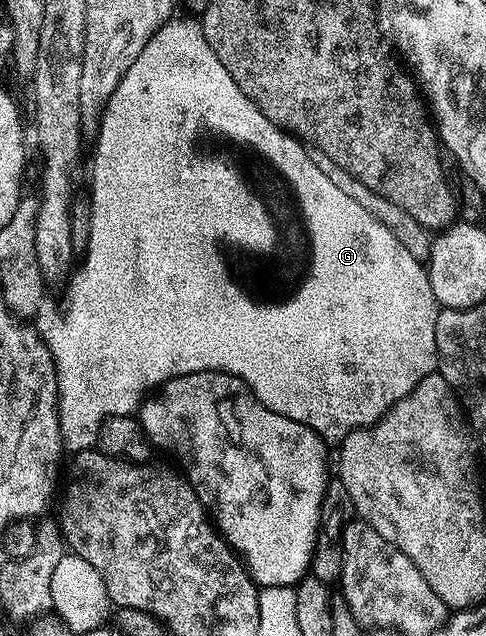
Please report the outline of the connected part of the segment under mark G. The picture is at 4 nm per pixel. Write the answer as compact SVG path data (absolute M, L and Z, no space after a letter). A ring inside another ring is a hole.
M171 18L159 27L141 54L137 54L133 66L125 70L121 82L117 82L117 90L113 90L107 99L103 118L99 121L99 131L93 140L95 161L91 164L89 186L92 224L89 226L88 246L81 256L83 265L72 276L70 273L66 277L67 289L63 292L59 308L44 306L37 317L39 337L45 342L51 361L55 363L62 447L71 454L94 449L98 430L104 420L111 416L131 416L148 393L178 376L198 372L224 372L236 376L259 401L273 410L273 414L281 414L285 418L293 418L293 422L304 424L324 442L339 442L355 428L374 424L392 404L407 396L433 372L433 300L420 277L418 280L414 270L407 268L408 257L401 254L395 235L367 210L361 210L353 198L337 190L337 186L333 186L333 182L329 182L329 178L325 178L325 174L313 166L310 151L296 137L265 118L262 110L248 96L241 94L237 82L229 78L229 70L221 66L221 58L213 54L203 33L202 23L195 18L187 19L191 20ZM275 216L305 216L311 238L307 238L305 268L297 288L293 290L293 298L283 306L261 308L249 302L239 290L235 290L235 286L227 284L227 272L221 256L217 256L215 240L225 238L227 242L231 240L233 244L247 248L269 246L273 242L273 226L279 222Z

